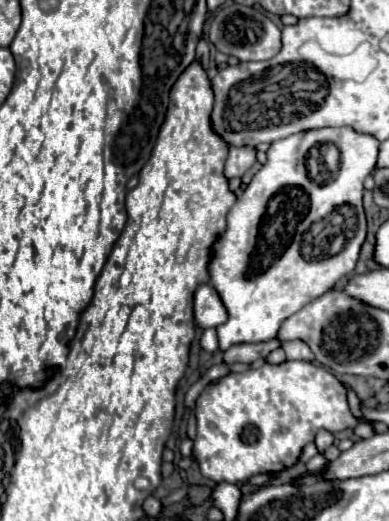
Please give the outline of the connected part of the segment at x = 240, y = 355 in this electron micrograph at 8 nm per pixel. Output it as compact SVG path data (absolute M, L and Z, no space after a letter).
M279 340L271 342L259 342L259 344L239 344L231 346L227 352L223 352L223 362L231 366L233 362L255 362L259 356L267 356L271 350L279 348Z

